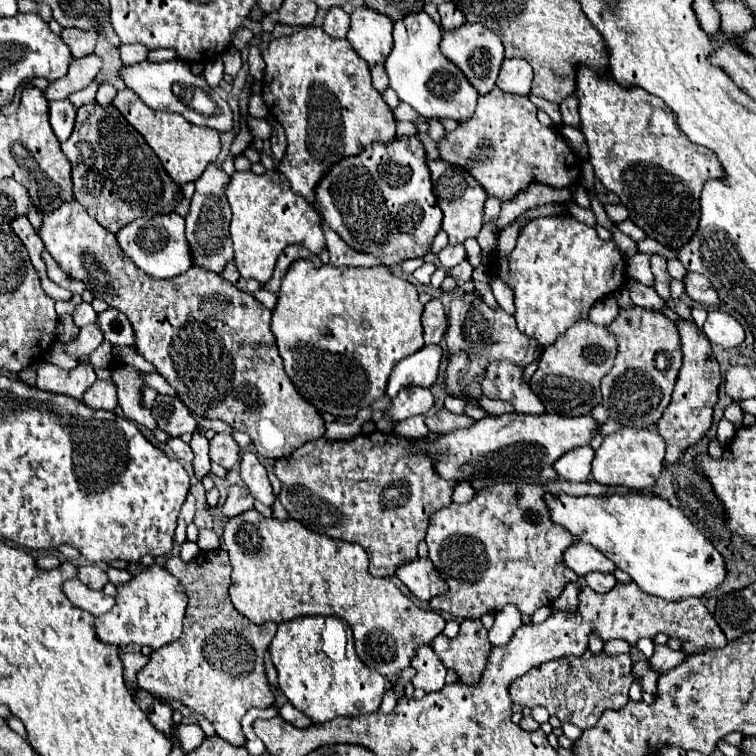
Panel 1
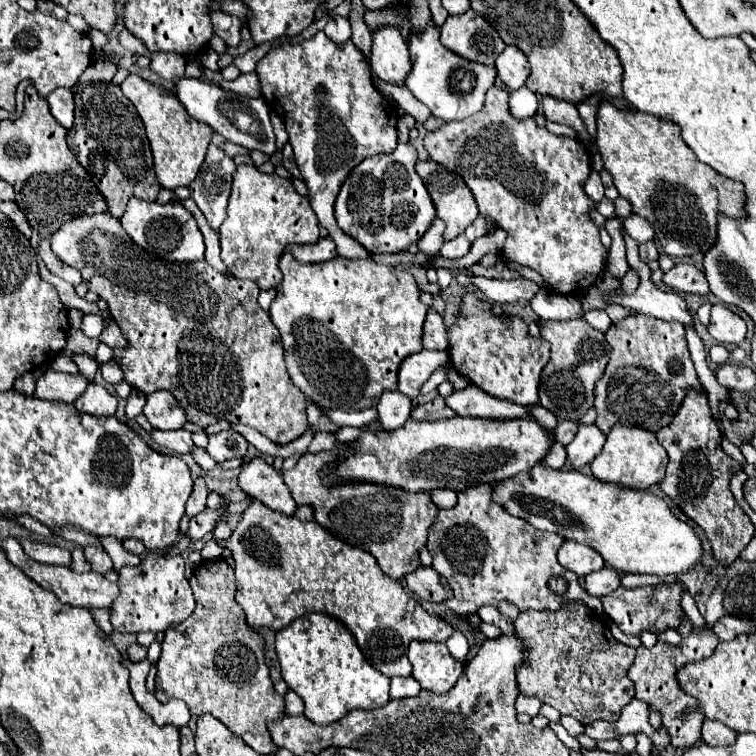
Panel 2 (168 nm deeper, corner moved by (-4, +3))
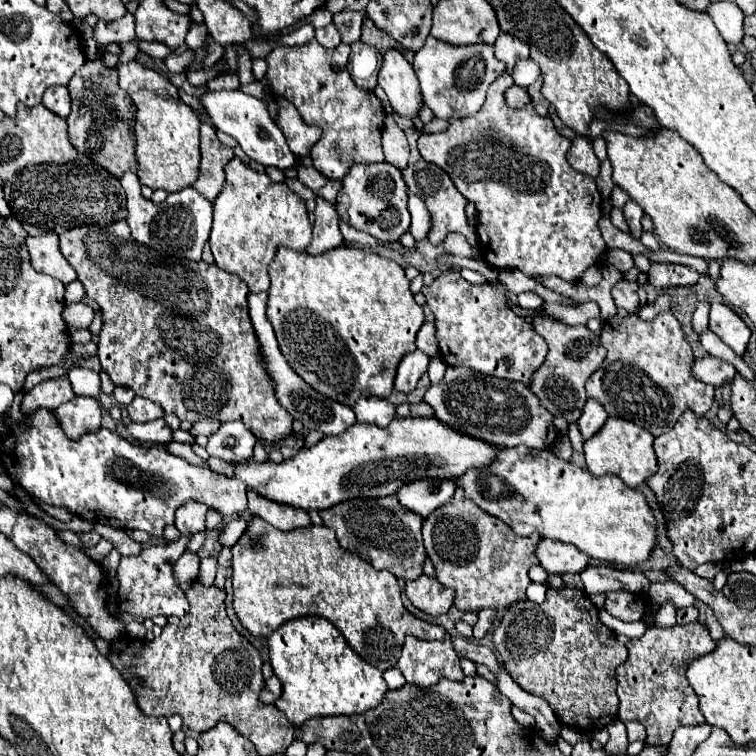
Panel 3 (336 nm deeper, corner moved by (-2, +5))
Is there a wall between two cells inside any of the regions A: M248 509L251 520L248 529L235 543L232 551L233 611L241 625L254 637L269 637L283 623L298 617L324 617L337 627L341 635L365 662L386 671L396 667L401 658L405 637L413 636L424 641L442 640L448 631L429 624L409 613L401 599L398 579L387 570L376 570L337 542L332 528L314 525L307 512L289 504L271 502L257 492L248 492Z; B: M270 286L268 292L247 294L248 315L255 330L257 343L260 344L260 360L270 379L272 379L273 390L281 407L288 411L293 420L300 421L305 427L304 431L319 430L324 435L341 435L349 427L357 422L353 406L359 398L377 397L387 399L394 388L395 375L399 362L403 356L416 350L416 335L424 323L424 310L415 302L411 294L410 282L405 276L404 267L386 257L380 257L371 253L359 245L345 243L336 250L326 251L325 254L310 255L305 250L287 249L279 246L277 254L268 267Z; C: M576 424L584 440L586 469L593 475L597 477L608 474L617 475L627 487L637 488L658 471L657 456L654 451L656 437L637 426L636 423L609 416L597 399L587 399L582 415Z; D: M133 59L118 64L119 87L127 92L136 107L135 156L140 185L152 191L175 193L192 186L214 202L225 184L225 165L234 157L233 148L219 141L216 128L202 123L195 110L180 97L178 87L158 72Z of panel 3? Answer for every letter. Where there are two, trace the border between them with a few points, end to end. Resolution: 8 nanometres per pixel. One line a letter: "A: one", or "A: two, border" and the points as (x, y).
A: two, border (252, 518), (254, 516), (260, 517), (276, 528), (285, 531), (312, 524)
B: two, border (268, 292), (265, 314), (286, 362), (311, 386), (352, 408)
C: two, border (609, 416), (597, 432), (584, 440)
D: two, border (202, 123), (199, 126), (200, 160), (198, 174), (192, 185)

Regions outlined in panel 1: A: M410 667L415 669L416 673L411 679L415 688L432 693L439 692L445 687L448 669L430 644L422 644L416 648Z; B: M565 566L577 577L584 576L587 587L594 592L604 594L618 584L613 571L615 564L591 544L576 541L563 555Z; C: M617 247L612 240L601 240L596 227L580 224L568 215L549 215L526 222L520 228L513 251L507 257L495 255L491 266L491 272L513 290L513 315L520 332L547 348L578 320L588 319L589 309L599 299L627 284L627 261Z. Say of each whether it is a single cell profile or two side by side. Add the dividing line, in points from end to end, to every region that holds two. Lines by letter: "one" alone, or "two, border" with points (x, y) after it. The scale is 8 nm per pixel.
A: one
B: two, border (611, 573), (590, 571), (584, 577)
C: one

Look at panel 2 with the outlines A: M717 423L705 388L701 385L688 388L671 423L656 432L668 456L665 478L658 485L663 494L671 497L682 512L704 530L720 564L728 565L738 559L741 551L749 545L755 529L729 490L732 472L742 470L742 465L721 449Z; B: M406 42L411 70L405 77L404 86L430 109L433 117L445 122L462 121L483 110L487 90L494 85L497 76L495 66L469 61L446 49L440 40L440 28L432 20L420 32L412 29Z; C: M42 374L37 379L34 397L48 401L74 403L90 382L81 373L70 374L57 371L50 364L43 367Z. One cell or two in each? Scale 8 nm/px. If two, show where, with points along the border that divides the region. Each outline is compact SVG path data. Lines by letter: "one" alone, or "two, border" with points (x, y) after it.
A: one
B: one
C: one

